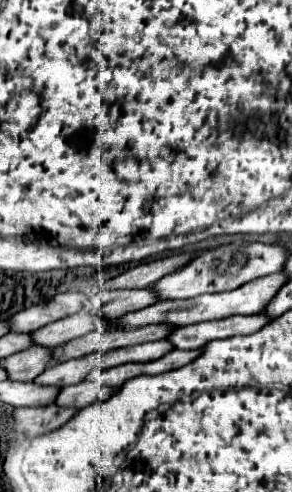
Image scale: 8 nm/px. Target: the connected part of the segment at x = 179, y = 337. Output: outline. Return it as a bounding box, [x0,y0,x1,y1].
[168,313,272,349]

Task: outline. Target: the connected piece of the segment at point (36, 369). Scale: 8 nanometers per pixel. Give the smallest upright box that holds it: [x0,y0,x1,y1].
[2,345,54,381]

